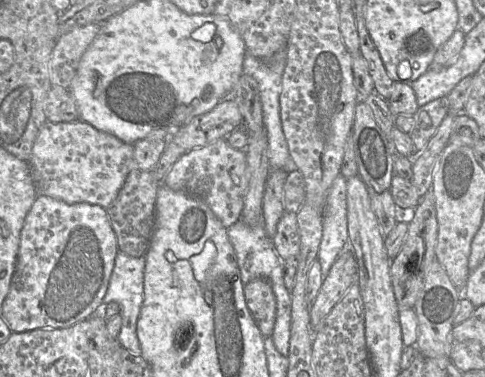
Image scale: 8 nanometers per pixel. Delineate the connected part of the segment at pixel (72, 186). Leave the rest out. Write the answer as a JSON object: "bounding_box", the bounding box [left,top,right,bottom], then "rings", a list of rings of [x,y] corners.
{"bounding_box":[28,121,132,209],"rings":[[[47,121],[33,144],[28,163],[38,195],[50,196],[68,204],[89,203],[107,209],[125,182],[132,158],[132,145],[84,121]]]}

